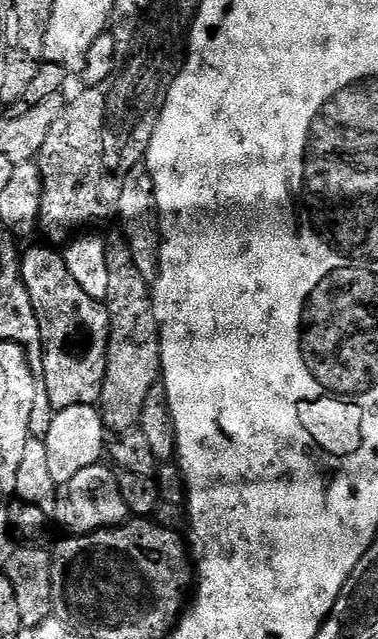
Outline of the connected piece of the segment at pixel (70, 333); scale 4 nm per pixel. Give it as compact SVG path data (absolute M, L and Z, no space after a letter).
M46 246L25 249L21 255L20 279L21 285L24 285L30 295L30 302L38 319L44 352L42 389L48 394L53 411L59 412L66 408L99 403L108 363L109 310L107 303L96 301L83 292L82 286L78 284L74 276L70 275L64 257L57 249L54 251Z

